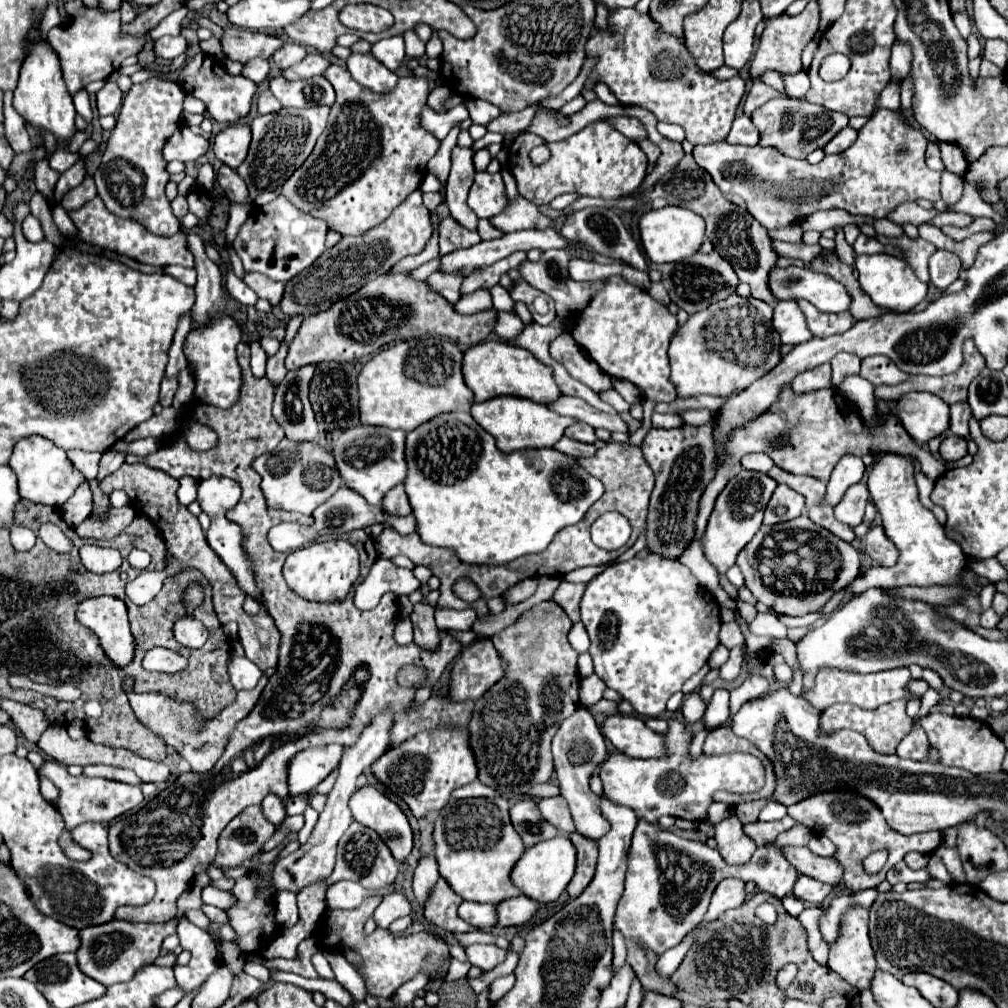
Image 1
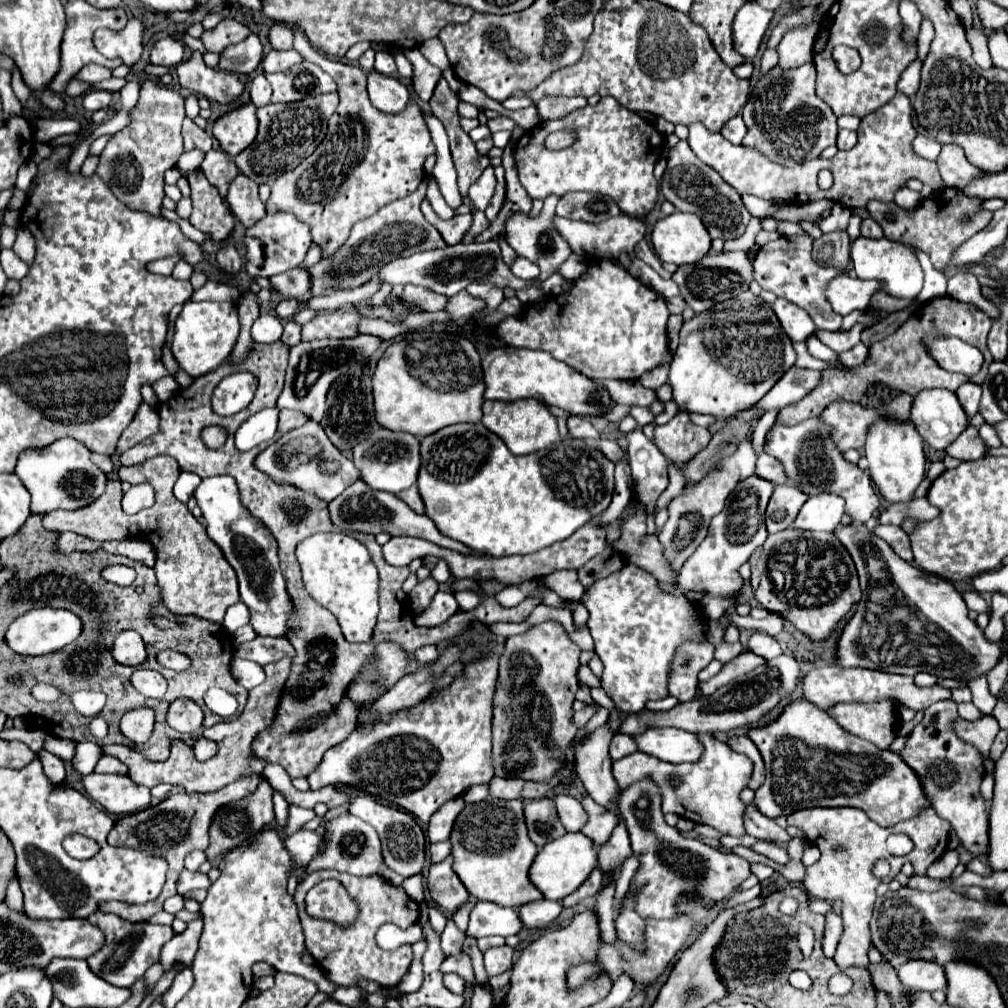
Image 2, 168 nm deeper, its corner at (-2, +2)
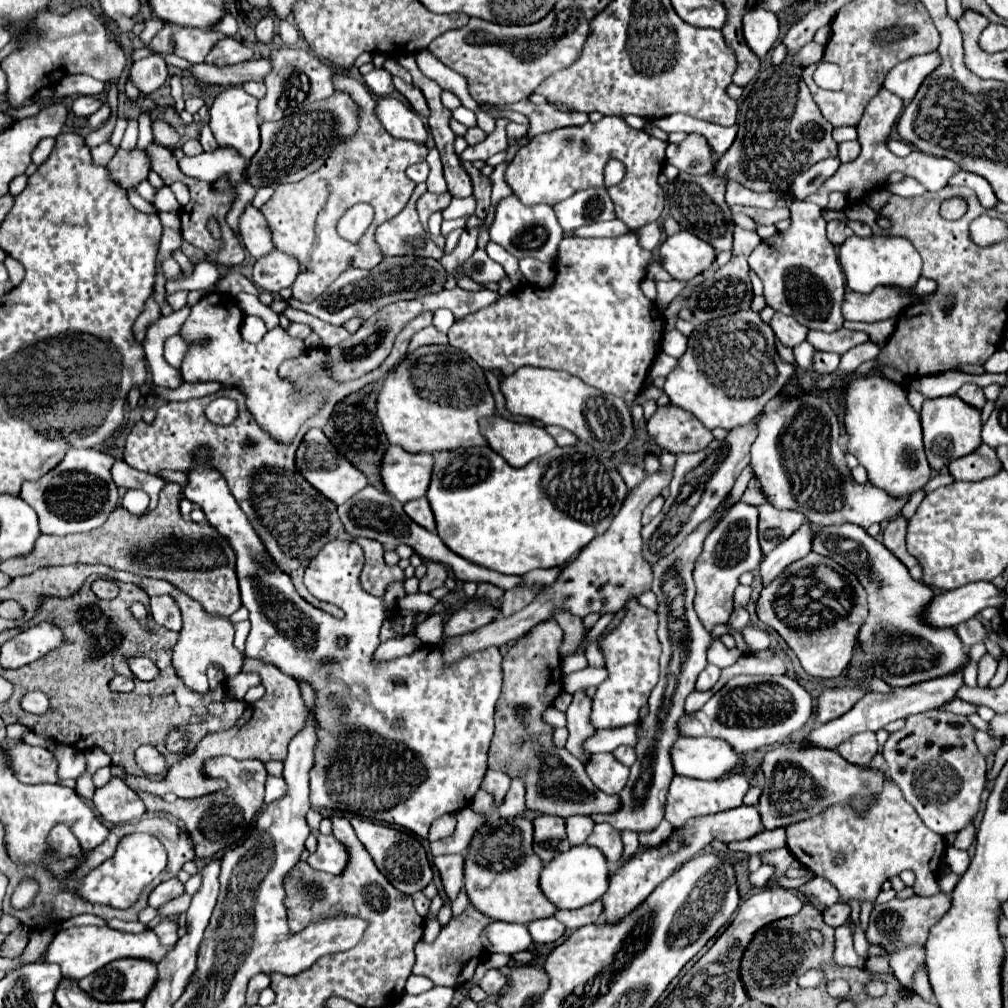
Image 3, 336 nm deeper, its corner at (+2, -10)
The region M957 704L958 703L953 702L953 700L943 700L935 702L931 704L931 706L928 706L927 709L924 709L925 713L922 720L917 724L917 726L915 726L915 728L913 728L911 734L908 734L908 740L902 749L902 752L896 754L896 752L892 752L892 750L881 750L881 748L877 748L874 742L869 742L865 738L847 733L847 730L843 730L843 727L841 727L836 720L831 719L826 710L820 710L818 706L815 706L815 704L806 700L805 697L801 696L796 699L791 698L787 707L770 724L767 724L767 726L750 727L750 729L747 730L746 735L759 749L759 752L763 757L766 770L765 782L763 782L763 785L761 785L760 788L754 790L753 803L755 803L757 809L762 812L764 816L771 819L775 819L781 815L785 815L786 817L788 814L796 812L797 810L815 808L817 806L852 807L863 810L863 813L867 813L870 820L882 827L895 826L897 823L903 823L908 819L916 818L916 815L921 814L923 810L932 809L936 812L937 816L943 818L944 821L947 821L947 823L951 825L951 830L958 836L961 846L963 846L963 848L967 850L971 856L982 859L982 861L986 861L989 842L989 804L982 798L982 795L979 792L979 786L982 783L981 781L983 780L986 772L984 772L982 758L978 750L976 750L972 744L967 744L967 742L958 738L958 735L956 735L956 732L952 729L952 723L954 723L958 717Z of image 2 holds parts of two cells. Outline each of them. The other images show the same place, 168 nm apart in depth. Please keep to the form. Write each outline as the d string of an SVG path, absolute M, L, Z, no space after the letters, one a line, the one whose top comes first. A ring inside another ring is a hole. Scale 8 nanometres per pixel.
M803 696L791 698L775 720L767 726L750 727L746 735L755 743L764 760L766 779L760 788L754 790L753 803L767 818L786 817L797 810L817 806L852 807L863 810L879 826L890 827L916 818L923 810L932 809L931 800L924 793L918 774L899 754L892 750L881 750L874 742L847 733L836 720L831 719L826 710L820 710Z
M943 700L924 709L922 720L908 734L907 743L899 756L918 774L924 793L931 800L932 810L951 825L961 846L971 856L986 861L989 804L979 792L986 772L978 750L958 738L952 729L952 723L958 717L957 704L953 700Z

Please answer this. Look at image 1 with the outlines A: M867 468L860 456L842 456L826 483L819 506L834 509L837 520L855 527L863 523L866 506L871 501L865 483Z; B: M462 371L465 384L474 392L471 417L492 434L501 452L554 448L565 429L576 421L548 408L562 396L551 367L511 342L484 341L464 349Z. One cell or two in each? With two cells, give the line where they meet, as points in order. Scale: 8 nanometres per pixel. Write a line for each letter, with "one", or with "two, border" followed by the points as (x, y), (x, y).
A: two, border (864, 480), (853, 483), (845, 491), (843, 498), (834, 509)
B: two, border (474, 403), (499, 395), (516, 395), (547, 405)

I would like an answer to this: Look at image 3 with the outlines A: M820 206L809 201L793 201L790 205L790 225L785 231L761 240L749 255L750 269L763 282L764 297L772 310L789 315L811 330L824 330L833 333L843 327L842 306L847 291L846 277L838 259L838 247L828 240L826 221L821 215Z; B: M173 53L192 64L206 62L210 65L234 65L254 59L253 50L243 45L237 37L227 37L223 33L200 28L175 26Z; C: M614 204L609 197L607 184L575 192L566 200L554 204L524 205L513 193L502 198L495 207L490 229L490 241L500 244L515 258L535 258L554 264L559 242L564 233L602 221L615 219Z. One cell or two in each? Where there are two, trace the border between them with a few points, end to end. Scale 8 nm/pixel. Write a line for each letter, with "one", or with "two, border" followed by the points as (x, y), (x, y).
A: one
B: two, border (224, 37), (210, 49), (204, 60)
C: two, border (553, 206), (555, 216), (564, 232)

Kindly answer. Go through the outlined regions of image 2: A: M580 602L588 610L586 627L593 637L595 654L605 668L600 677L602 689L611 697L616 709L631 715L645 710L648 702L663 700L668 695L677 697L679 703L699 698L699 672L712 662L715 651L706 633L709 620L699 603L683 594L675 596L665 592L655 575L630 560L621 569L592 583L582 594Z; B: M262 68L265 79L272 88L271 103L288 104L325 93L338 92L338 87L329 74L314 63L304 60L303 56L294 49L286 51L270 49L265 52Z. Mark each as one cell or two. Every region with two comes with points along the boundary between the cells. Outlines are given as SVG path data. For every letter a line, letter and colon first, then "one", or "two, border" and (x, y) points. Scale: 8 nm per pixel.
A: two, border (707, 641), (688, 640), (677, 649), (667, 675), (668, 694)
B: two, border (304, 60), (287, 70), (264, 73)

